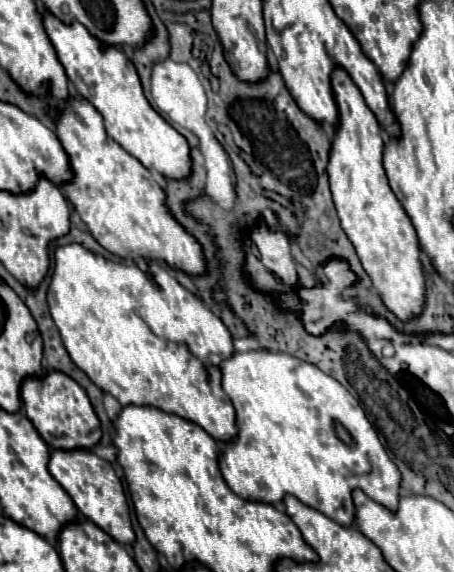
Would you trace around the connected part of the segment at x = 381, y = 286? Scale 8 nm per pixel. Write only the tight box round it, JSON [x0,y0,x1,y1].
[327,69,425,321]

